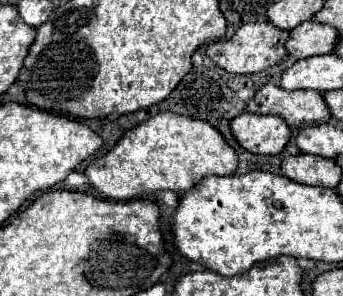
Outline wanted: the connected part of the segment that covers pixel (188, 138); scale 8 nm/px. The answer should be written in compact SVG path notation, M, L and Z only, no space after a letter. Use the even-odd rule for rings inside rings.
M157 113L151 119L139 123L137 127L129 129L113 149L109 149L105 155L97 157L93 163L85 167L85 177L89 179L89 185L101 193L103 199L137 199L149 193L155 193L157 189L171 189L175 193L183 193L191 189L197 181L209 175L231 175L237 169L237 155L235 151L223 141L219 131L211 127L205 121L191 119L177 113Z

